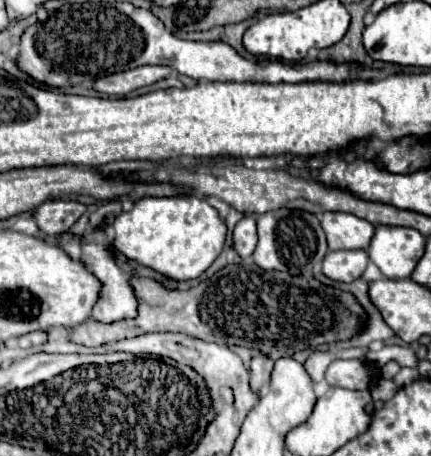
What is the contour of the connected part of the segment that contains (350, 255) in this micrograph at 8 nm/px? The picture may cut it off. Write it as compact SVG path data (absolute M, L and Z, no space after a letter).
M362 249L356 251L340 251L340 253L328 253L322 263L322 273L332 281L352 283L354 279L360 279L368 265L368 253Z

